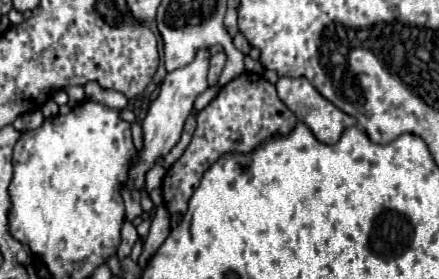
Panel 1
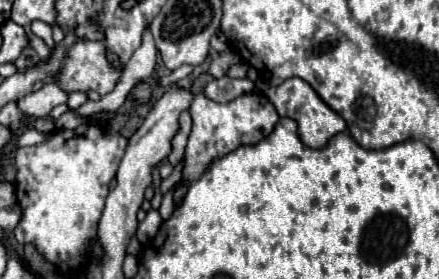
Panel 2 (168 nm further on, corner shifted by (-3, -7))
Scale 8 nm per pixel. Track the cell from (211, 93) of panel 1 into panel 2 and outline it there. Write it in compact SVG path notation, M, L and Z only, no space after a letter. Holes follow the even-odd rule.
M223 76L223 78L211 80L211 82L205 86L205 96L211 98L211 100L215 100L215 102L231 102L233 98L251 92L253 86L255 86L255 84L253 84L251 80L247 80L247 78L235 80L235 78Z

